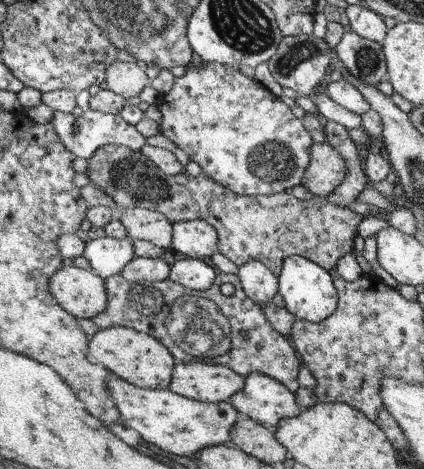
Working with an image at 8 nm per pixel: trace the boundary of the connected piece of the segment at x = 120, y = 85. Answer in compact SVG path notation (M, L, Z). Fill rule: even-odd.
M116 59L110 70L106 72L106 84L108 88L123 96L126 100L139 96L148 84L148 76L144 72L144 66L138 62L122 62Z

